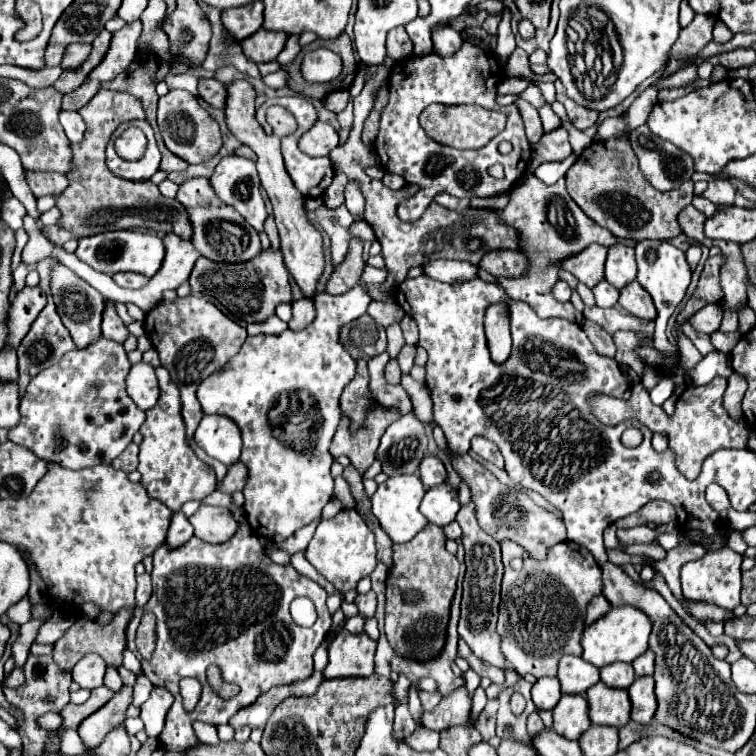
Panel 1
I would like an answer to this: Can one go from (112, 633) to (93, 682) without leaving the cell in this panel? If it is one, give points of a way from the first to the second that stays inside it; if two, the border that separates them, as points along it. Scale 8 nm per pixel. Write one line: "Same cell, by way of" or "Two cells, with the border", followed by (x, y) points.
Two cells, with the border (72, 671), (77, 663), (90, 653), (101, 656), (108, 667)

